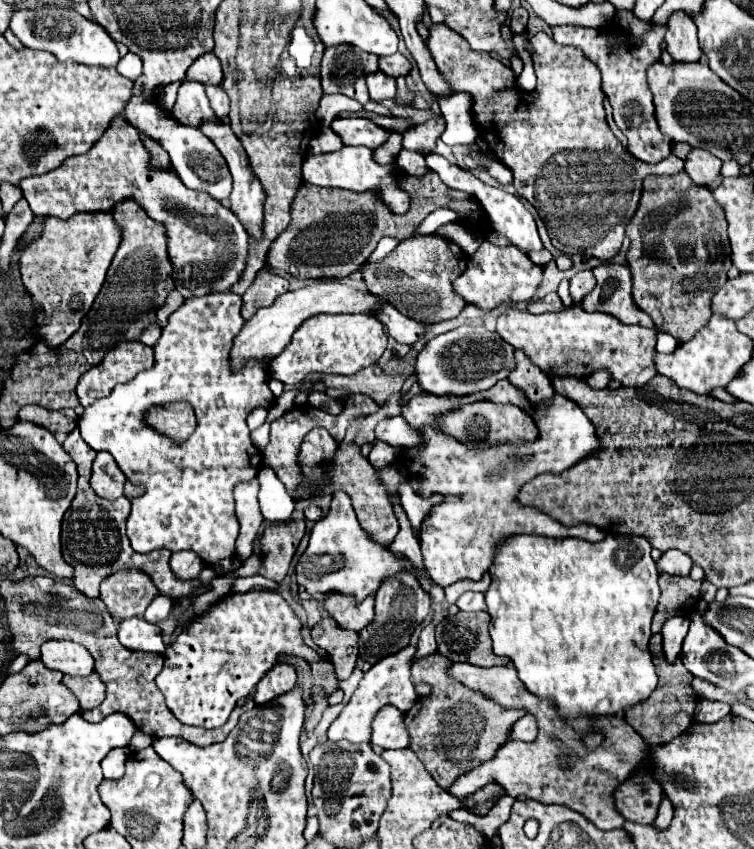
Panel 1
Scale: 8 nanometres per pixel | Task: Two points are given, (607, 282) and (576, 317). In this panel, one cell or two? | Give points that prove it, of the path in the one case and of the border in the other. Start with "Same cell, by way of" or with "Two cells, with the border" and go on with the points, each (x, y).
Two cells, with the border (580, 304), (587, 312), (604, 312), (605, 314), (610, 314), (611, 316), (614, 316), (623, 324), (639, 325), (644, 326), (645, 328), (655, 329)

